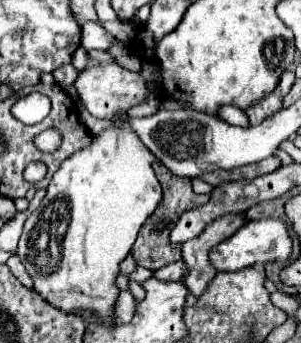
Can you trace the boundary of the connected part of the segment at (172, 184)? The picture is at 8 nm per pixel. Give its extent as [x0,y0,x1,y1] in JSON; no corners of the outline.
[132,163,210,271]

